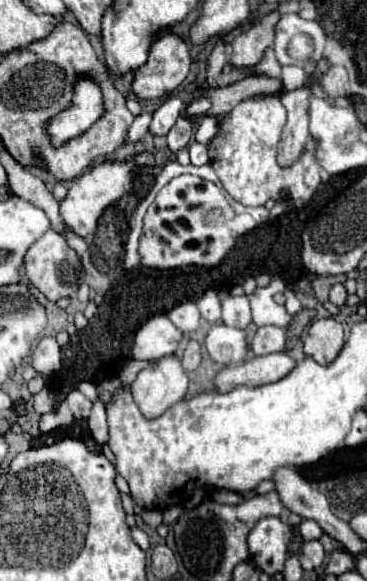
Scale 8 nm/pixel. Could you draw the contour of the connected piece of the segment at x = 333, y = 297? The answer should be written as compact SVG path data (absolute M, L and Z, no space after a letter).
M336 283L336 285L332 287L332 291L330 291L330 301L332 301L334 305L338 305L338 307L344 307L344 305L346 305L346 297L348 297L348 293L346 293L344 285L342 285L342 283Z

